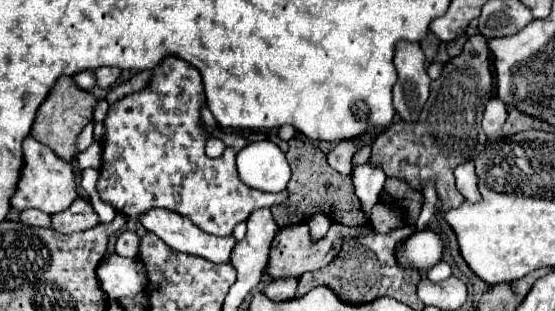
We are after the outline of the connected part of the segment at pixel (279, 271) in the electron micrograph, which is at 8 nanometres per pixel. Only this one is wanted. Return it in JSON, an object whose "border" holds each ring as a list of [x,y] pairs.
{"border":[[[303,223],[291,225],[291,227],[283,227],[283,229],[279,229],[279,233],[273,239],[267,273],[273,279],[281,279],[281,277],[301,277],[307,271],[321,269],[321,267],[325,267],[327,263],[331,263],[339,255],[345,237],[359,237],[359,235],[369,233],[369,231],[373,231],[373,225],[371,223],[367,223],[363,227],[347,227],[343,223],[333,223],[323,239],[313,241],[311,239],[311,233],[309,233],[309,227],[303,225]]]}

